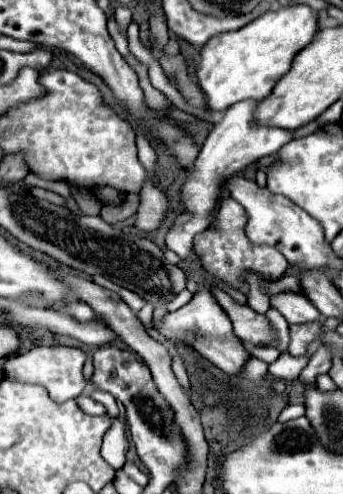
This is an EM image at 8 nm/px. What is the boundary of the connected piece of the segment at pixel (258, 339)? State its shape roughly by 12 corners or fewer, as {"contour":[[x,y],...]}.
{"contour":[[210,288],[234,324],[234,334],[252,346],[272,344],[274,332],[264,314]]}

